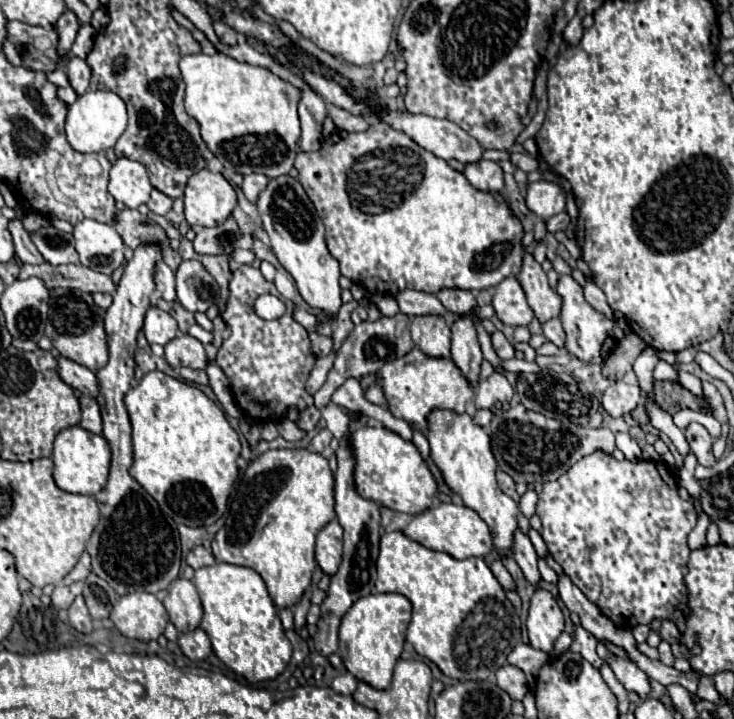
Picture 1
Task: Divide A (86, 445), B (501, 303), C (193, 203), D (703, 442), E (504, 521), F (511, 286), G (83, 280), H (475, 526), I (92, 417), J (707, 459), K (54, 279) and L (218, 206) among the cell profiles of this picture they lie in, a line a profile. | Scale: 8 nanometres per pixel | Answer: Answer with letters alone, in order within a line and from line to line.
A
B F
C L
D J
E
G K
H
I

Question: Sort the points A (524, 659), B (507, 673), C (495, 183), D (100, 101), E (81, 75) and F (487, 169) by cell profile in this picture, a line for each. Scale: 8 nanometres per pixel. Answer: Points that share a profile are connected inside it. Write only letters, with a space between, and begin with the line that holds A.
A
B
C F
D
E

